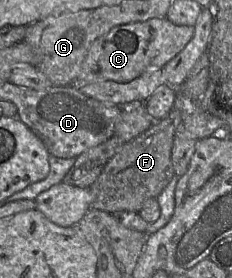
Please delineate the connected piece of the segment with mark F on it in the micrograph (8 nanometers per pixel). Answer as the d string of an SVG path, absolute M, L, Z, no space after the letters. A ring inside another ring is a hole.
M177 92L174 108L166 118L154 121L144 133L124 143L90 187L93 196L91 209L111 214L119 211L140 212L147 199L158 197L175 175L171 162L174 138L181 129L184 114L189 113L193 106L191 99Z

